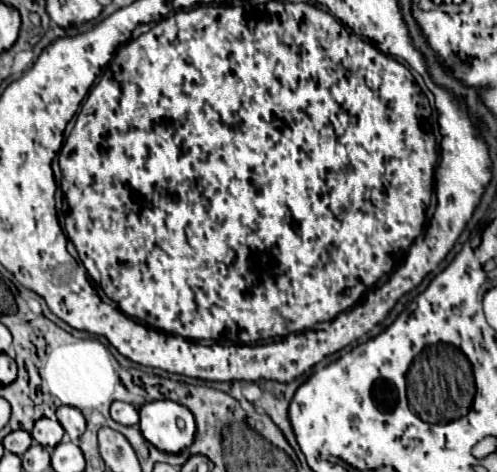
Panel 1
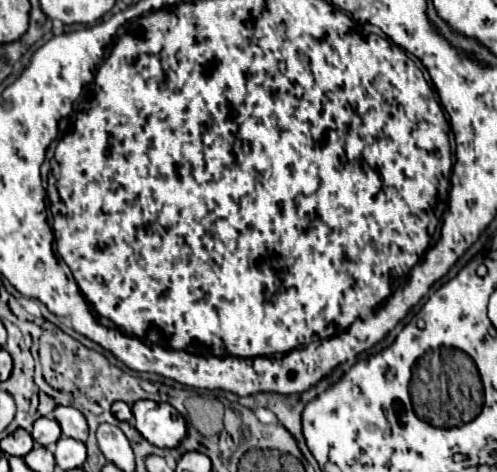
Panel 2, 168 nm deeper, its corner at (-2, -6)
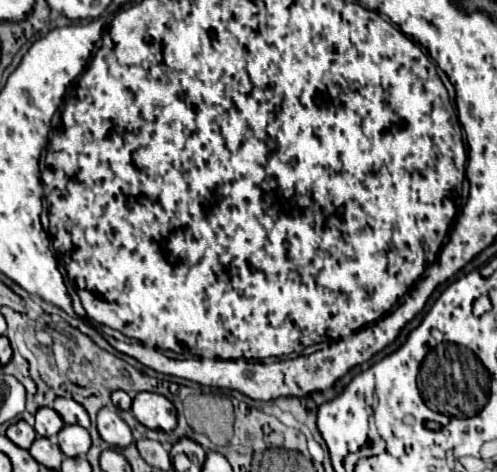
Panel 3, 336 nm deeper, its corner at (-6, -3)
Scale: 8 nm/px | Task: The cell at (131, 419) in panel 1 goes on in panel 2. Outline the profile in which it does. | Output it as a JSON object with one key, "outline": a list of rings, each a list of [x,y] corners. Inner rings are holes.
{"outline":[[[117,401],[117,403],[113,403],[111,411],[113,411],[113,415],[115,415],[119,421],[131,421],[131,419],[133,419],[131,407],[129,407],[127,403],[123,403],[123,401]]]}

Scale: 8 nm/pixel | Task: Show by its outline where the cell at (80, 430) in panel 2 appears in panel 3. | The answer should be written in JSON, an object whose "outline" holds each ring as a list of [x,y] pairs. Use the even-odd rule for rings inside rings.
{"outline":[[[59,396],[59,398],[55,398],[55,406],[53,408],[59,412],[59,416],[63,418],[65,424],[79,424],[83,428],[89,428],[87,410],[79,402],[75,402],[73,398],[61,398]]]}

